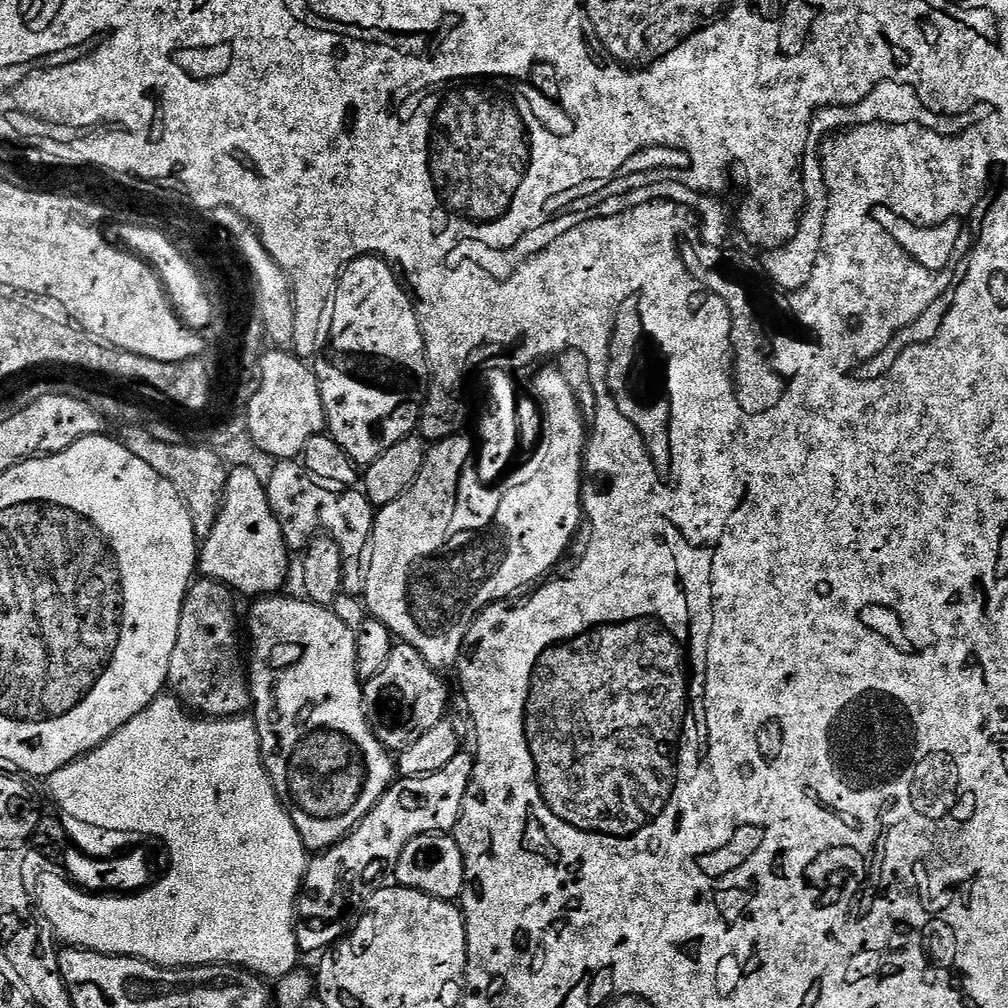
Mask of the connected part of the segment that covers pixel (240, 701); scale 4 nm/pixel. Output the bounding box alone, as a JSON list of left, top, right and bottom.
[167,578,253,718]

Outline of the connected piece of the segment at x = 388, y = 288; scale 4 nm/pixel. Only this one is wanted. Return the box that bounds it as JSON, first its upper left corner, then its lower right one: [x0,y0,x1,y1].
[318,256,430,466]

